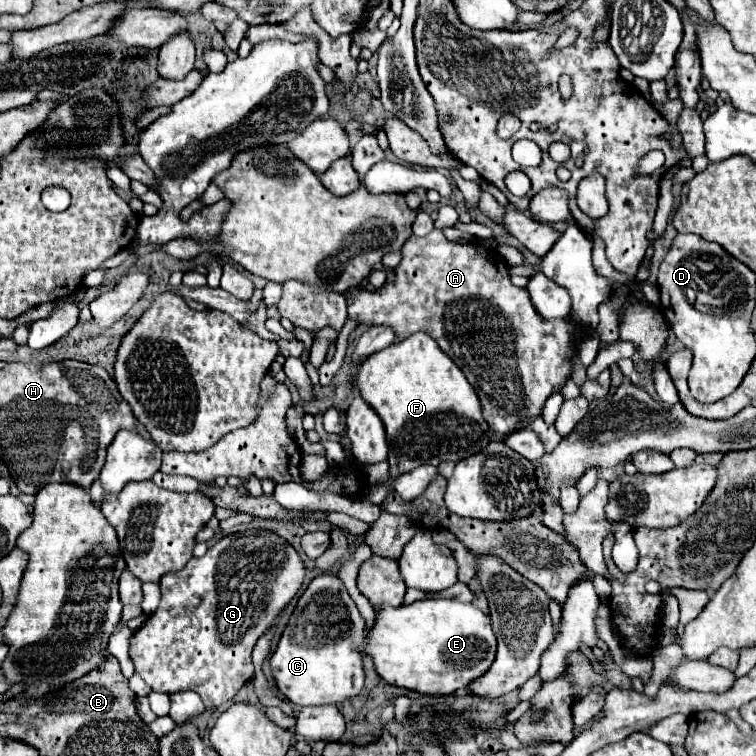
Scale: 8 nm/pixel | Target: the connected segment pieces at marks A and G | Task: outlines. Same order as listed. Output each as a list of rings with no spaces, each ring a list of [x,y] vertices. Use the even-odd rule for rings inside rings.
[[[433,229],[425,237],[411,235],[403,245],[401,253],[403,259],[393,269],[393,283],[385,283],[373,293],[361,289],[359,285],[351,287],[345,293],[349,317],[357,319],[367,327],[393,327],[397,333],[397,341],[407,339],[417,331],[433,337],[473,385],[483,407],[483,417],[499,439],[513,433],[519,419],[539,417],[547,397],[553,391],[559,391],[571,375],[571,357],[577,349],[577,325],[569,319],[541,319],[529,303],[527,289],[515,287],[509,281],[505,259],[501,259],[499,253],[487,249],[481,243],[455,243],[449,241],[441,229]]]
[[[245,529],[245,531],[237,531],[237,533],[231,533],[231,535],[225,535],[223,539],[219,539],[211,549],[207,549],[207,553],[203,557],[191,557],[189,563],[177,571],[177,573],[169,573],[161,579],[161,603],[157,607],[157,611],[147,617],[147,621],[143,623],[141,629],[137,629],[131,639],[129,639],[129,657],[135,665],[135,673],[153,689],[153,691],[159,691],[159,693],[177,693],[177,691],[183,691],[183,689],[191,689],[195,693],[201,695],[203,699],[203,705],[207,709],[211,707],[219,707],[223,705],[225,701],[233,699],[237,695],[237,691],[247,683],[251,681],[253,677],[253,661],[251,661],[251,651],[255,647],[255,643],[259,641],[259,637],[265,635],[265,631],[275,623],[277,615],[287,607],[287,603],[295,597],[295,593],[299,591],[301,583],[303,583],[303,577],[305,577],[305,565],[299,557],[299,553],[291,547],[291,543],[287,543],[283,537],[279,537],[275,531],[269,531],[269,529]]]

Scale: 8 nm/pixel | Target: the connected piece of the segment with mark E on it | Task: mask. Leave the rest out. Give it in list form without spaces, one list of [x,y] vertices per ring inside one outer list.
[[[421,599],[411,605],[389,607],[383,605],[375,611],[375,623],[367,631],[359,651],[371,657],[377,675],[393,685],[421,695],[451,695],[481,677],[495,661],[497,639],[491,629],[491,619],[473,603],[459,603],[455,599]]]

